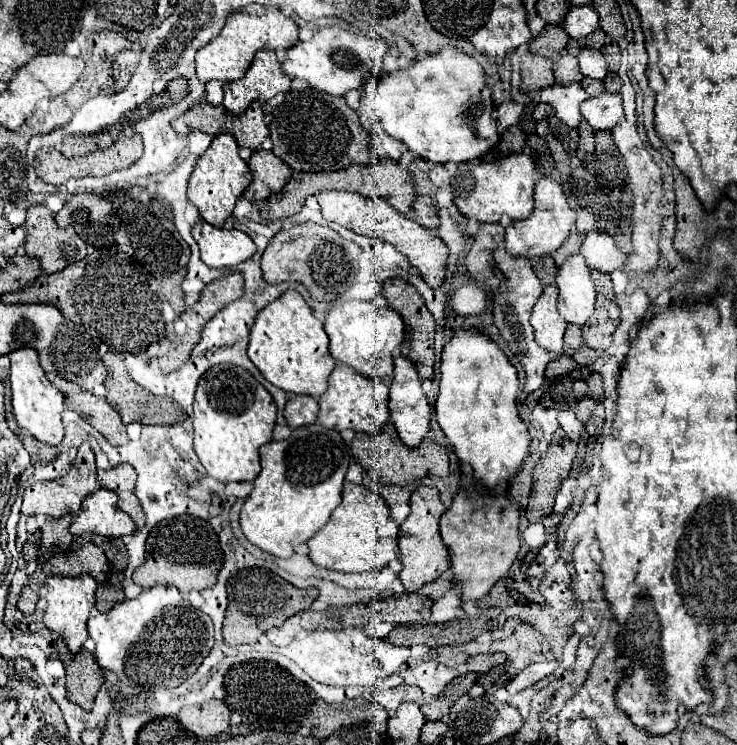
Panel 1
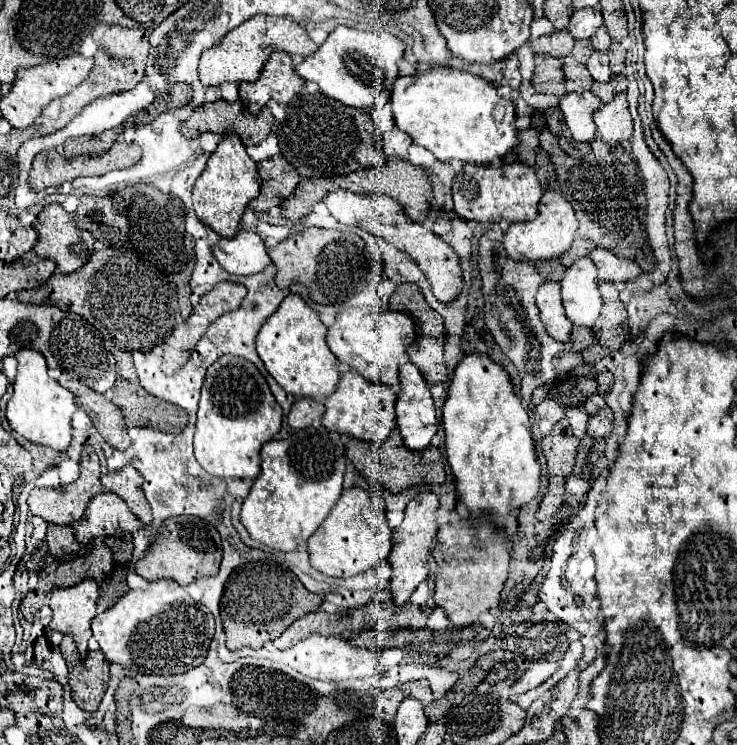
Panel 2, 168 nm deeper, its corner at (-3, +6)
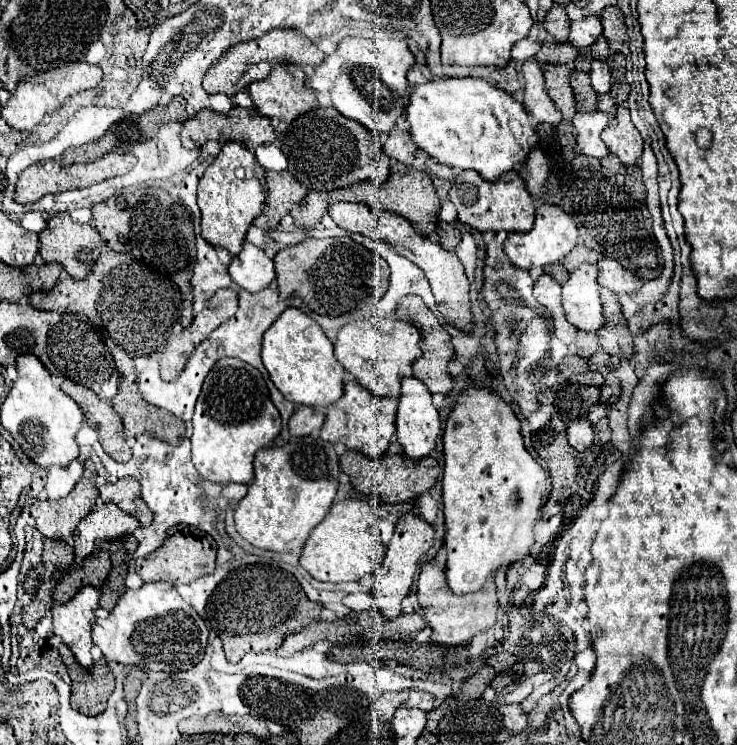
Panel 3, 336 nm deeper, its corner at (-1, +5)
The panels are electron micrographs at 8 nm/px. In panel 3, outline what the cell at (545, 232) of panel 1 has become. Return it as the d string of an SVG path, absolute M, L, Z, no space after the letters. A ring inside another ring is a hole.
M542 205L536 211L536 223L534 229L528 233L508 233L506 243L504 243L504 253L508 255L508 259L512 261L514 267L518 269L542 269L550 263L556 263L560 259L564 259L576 245L578 239L578 227L576 223L570 219L570 215L566 215L560 207L554 205Z

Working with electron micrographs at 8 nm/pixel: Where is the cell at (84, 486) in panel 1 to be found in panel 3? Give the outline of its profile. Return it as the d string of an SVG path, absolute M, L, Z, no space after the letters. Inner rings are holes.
M86 461L84 475L68 497L58 501L34 501L30 513L36 521L36 529L48 539L68 541L80 519L84 519L98 501L96 477L94 463Z

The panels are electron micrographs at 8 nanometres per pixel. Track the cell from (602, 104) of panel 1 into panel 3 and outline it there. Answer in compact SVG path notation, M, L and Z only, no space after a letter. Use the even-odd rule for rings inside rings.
M618 105L618 113L602 133L602 141L624 165L636 165L644 151L644 139L630 121L630 111L624 105Z

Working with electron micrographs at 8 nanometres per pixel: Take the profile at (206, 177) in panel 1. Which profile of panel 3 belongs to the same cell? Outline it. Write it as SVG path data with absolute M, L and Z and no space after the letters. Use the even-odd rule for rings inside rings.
M228 141L222 151L214 159L214 163L206 169L204 177L198 185L198 207L202 211L202 237L210 241L214 247L224 247L230 255L238 255L242 251L246 231L252 221L262 213L266 201L264 187L266 171L256 161L254 153L240 147L240 143Z

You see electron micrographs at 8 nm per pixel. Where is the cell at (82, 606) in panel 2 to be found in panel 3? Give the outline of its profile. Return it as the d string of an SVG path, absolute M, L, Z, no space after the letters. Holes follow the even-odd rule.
M82 587L68 603L52 607L54 635L62 637L82 667L92 667L92 637L90 629L96 621L100 591L96 587Z

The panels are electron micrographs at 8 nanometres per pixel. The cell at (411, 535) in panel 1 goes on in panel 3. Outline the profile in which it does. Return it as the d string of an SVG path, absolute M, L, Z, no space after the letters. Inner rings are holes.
M404 513L398 519L396 531L394 531L390 543L388 543L388 549L386 549L386 557L384 557L382 565L374 571L374 577L376 577L376 585L372 589L374 607L386 619L394 619L394 617L400 615L400 603L410 593L410 587L412 587L416 571L418 571L418 563L422 561L422 557L432 547L432 541L434 541L434 529L420 515Z

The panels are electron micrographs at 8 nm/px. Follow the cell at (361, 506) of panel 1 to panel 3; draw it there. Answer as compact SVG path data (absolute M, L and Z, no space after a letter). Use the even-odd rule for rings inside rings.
M344 499L334 503L326 519L310 531L300 555L300 565L318 581L360 581L364 575L374 573L374 569L382 563L384 553L386 545L378 537L378 517L374 515L374 509L368 501Z

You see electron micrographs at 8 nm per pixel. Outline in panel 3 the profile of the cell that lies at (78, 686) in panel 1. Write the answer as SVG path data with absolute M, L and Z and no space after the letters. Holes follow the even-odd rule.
M64 643L60 645L60 657L68 667L68 673L72 679L72 699L70 699L72 707L90 717L100 715L106 709L106 699L114 691L114 683L116 683L108 665L106 669L104 669L104 663L94 665L92 667L94 671L84 669L76 663L72 651ZM94 673L98 673L96 681L94 681Z

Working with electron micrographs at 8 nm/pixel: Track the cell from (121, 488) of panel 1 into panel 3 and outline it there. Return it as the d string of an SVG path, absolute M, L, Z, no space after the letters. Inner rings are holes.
M120 479L116 483L106 483L100 487L100 499L104 503L114 503L122 511L130 513L140 521L142 527L152 523L152 511L140 497L140 483L136 479Z

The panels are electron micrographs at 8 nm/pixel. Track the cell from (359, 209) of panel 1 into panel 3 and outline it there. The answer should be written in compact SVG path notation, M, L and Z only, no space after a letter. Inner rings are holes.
M334 203L334 205L330 205L328 213L338 227L342 227L350 233L360 233L364 237L384 241L384 243L392 245L402 257L416 263L426 273L428 283L432 287L432 293L436 297L438 309L442 311L446 323L464 331L464 333L468 333L472 329L474 317L472 317L472 311L470 311L470 297L468 297L470 281L464 275L464 267L462 267L460 259L456 257L456 253L446 251L438 241L434 241L430 237L418 235L416 229L402 215L388 213L388 211L374 211L366 203L362 203L362 205L358 205L358 203Z

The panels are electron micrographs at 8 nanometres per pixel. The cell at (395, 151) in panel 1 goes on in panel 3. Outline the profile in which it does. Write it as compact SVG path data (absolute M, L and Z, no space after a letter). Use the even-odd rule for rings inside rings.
M394 129L384 145L384 153L398 163L404 163L408 167L412 167L414 163L414 153L416 153L416 143L412 141L410 133L404 133L400 129Z

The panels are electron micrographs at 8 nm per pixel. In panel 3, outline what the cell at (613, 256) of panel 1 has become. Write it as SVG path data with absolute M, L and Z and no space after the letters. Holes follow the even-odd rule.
M602 257L598 261L598 271L600 271L598 283L614 293L634 293L636 289L642 287L642 279L636 277L632 271L624 269L618 261Z

